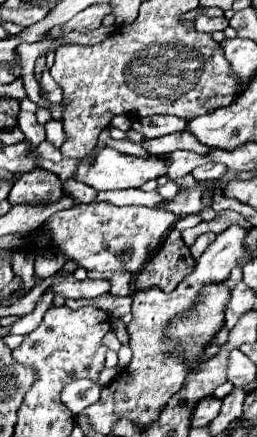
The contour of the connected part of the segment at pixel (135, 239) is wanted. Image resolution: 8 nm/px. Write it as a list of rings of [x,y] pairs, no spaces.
[[[91,202],[53,214],[45,222],[45,228],[53,240],[53,248],[87,270],[137,274],[175,222],[177,216],[167,210],[151,210],[143,206],[117,208],[109,202]]]

